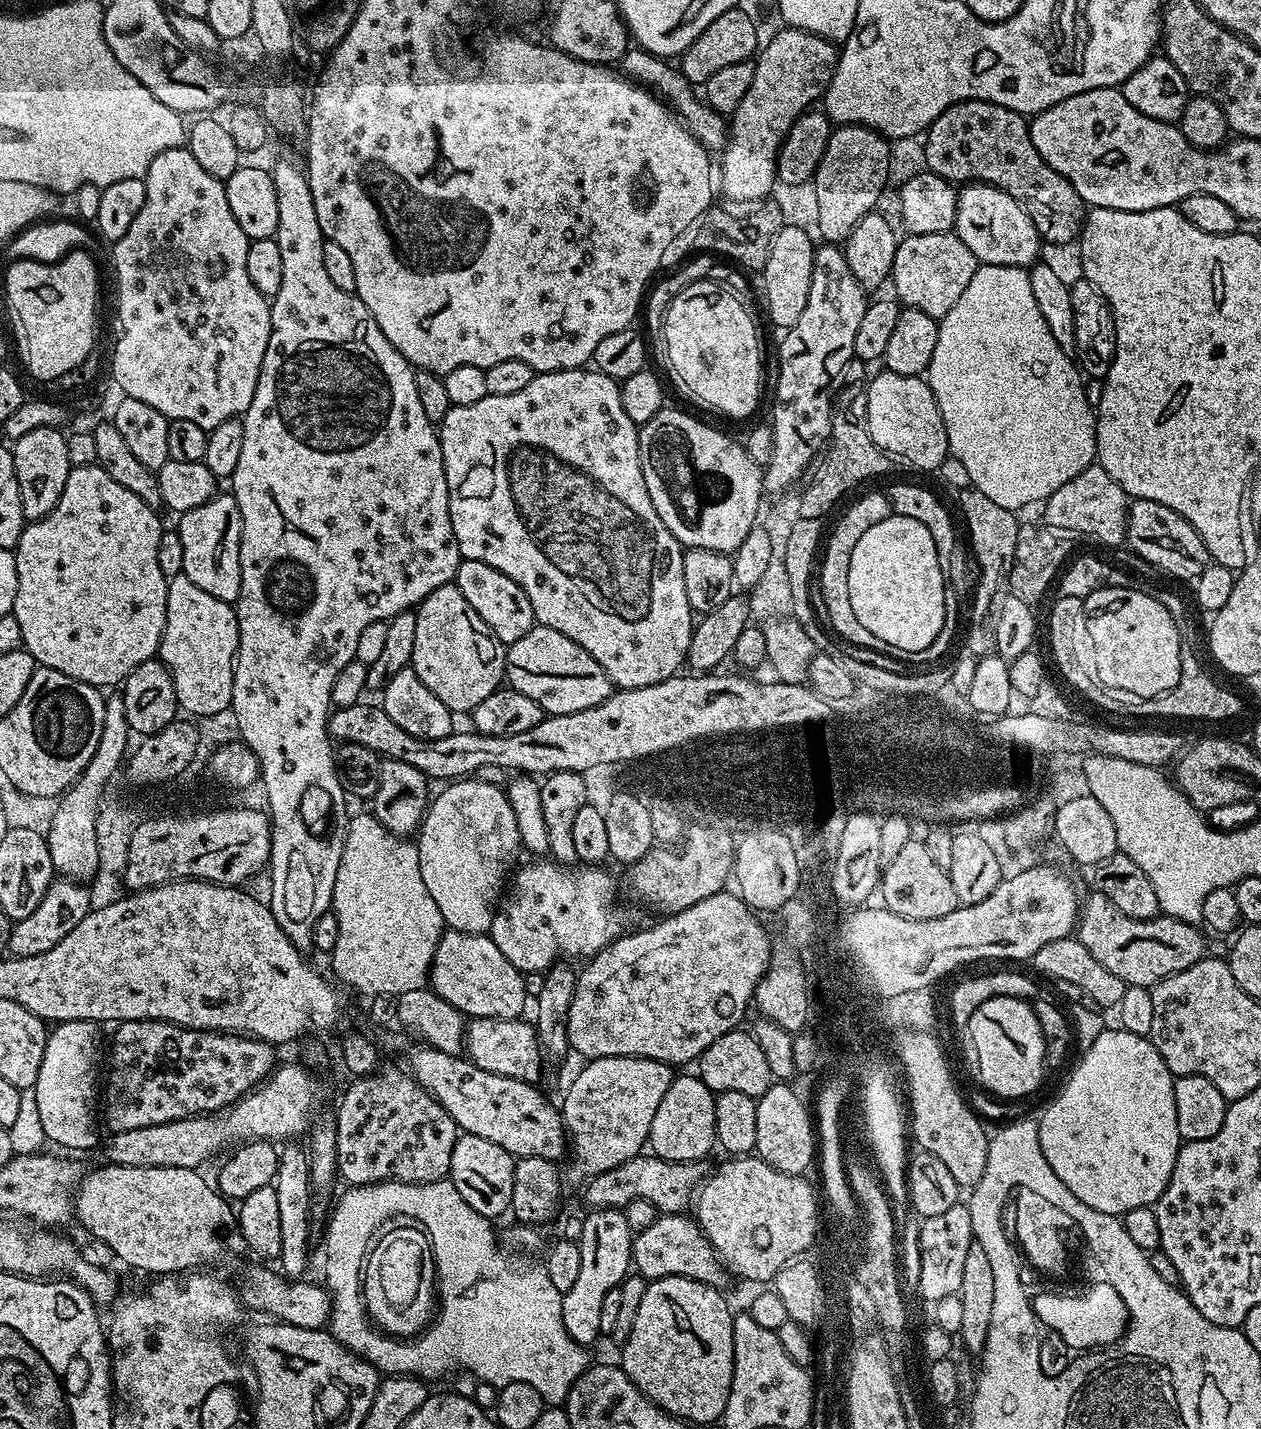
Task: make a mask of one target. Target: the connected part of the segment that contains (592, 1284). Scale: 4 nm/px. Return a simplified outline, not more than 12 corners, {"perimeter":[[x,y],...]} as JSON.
{"perimeter":[[618,1208],[587,1213],[582,1271],[564,1293],[574,1342],[602,1336],[602,1302],[629,1275],[634,1233]]}

